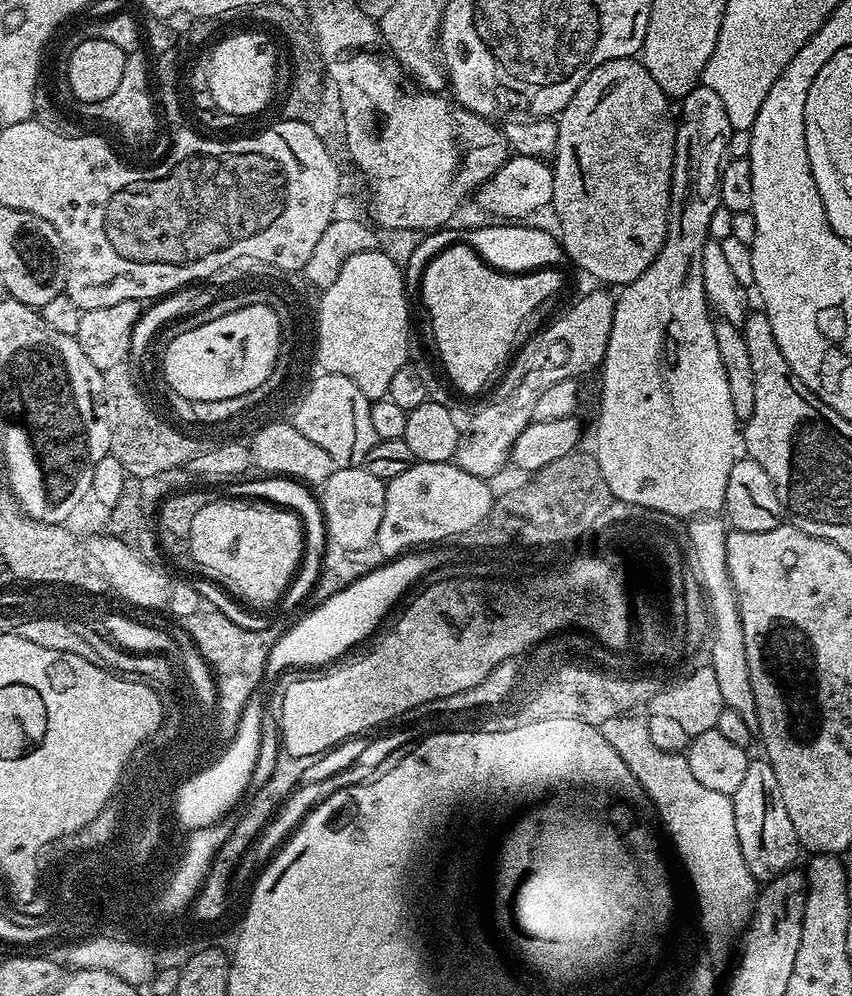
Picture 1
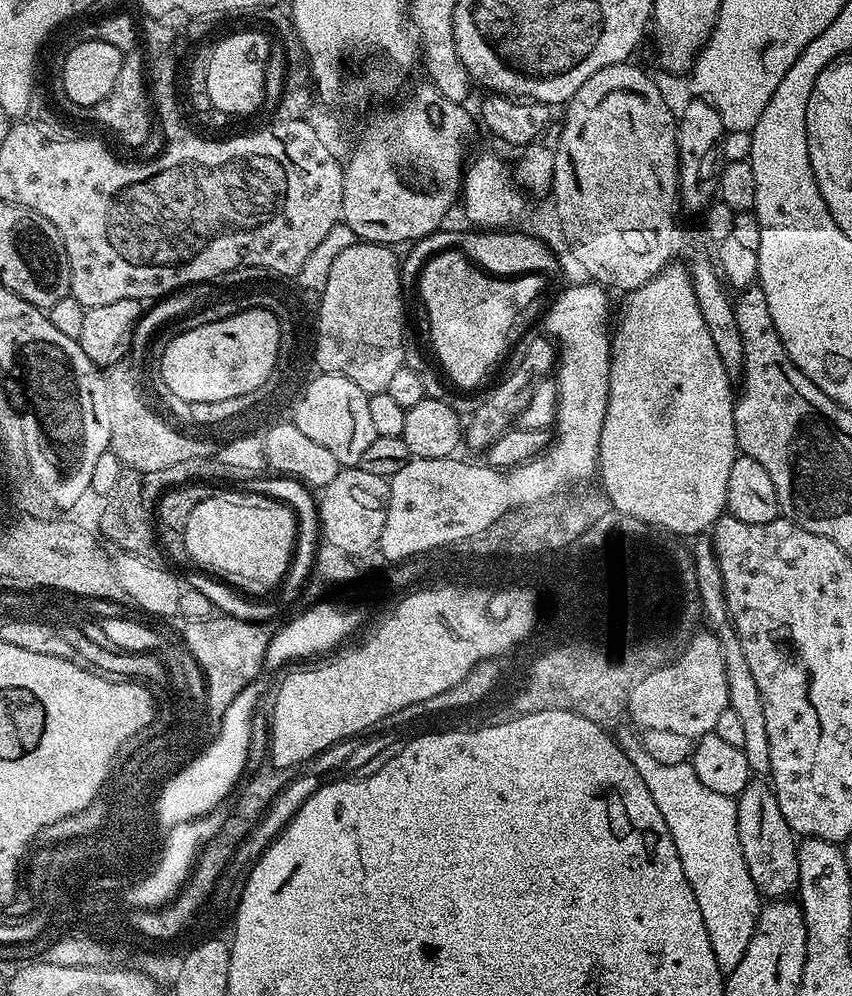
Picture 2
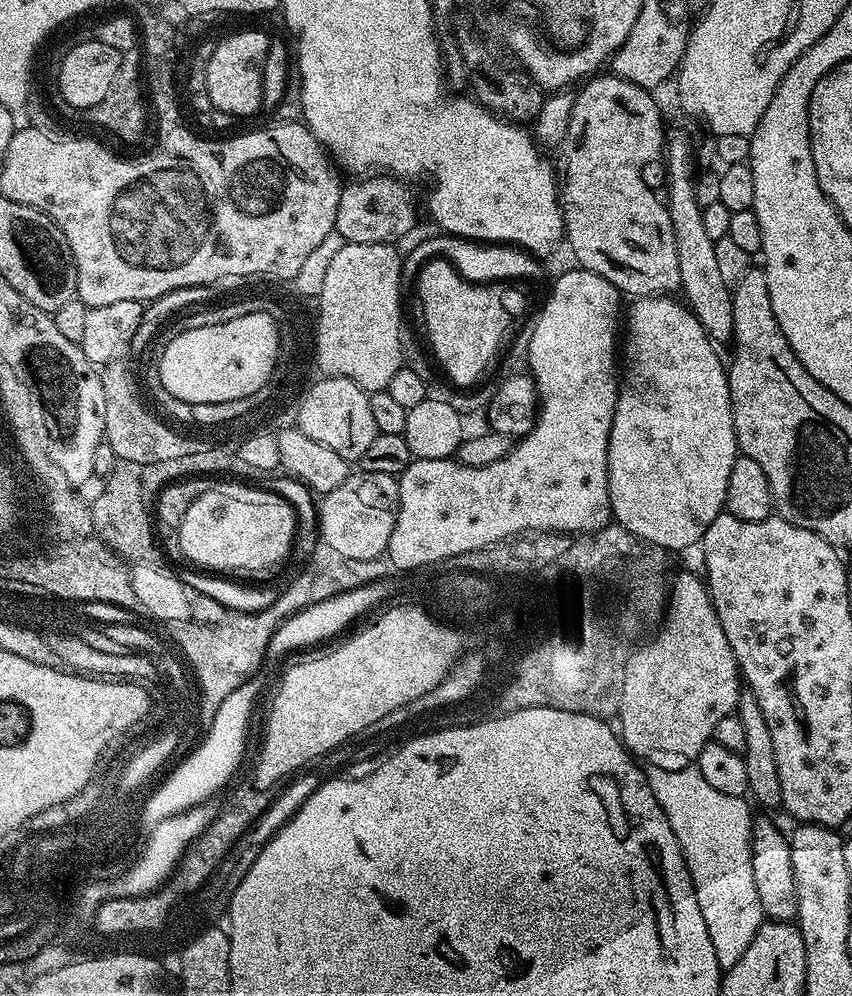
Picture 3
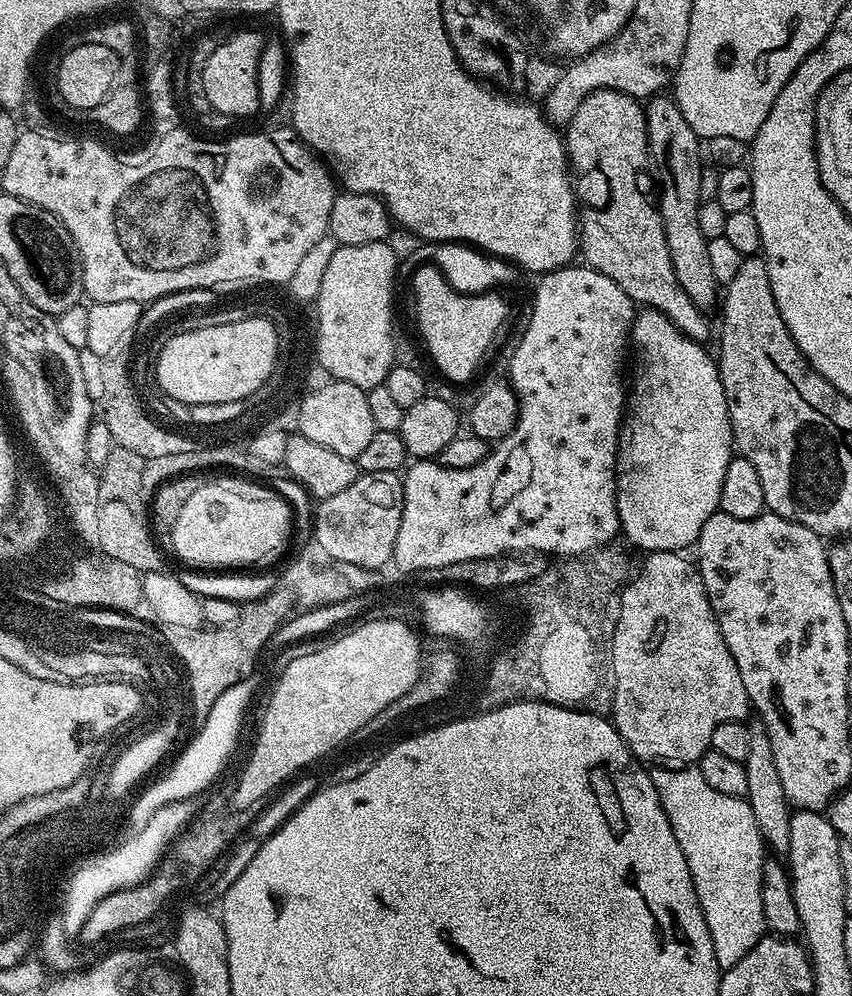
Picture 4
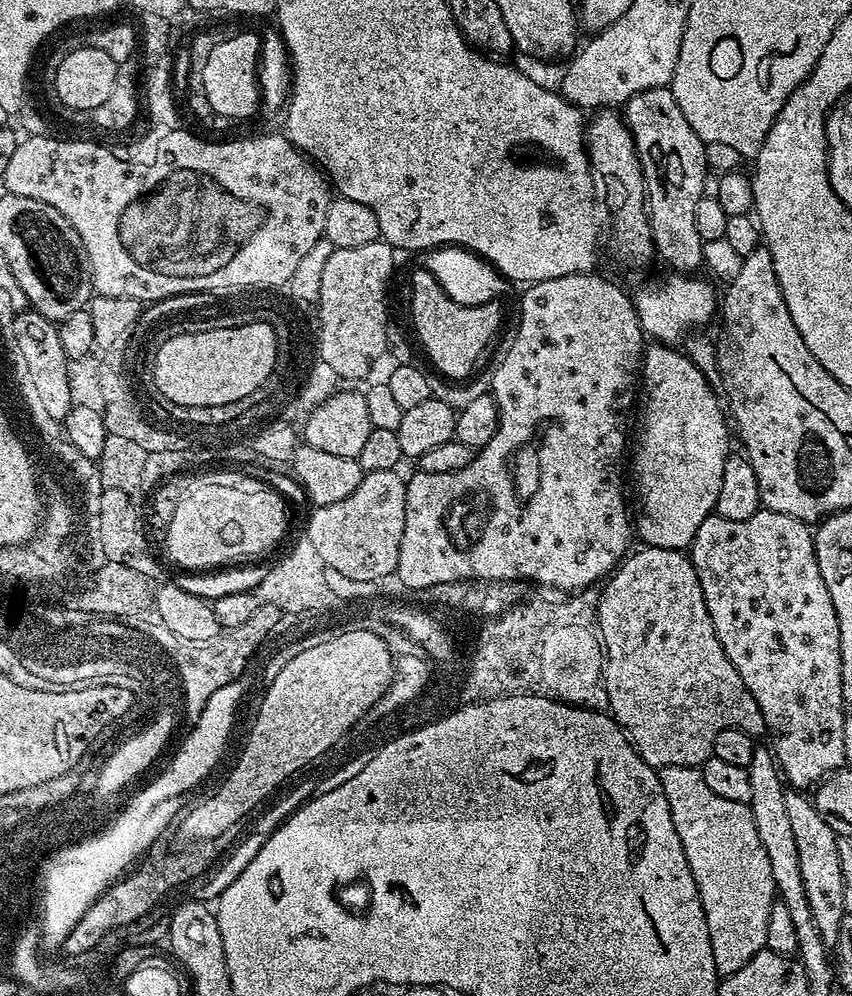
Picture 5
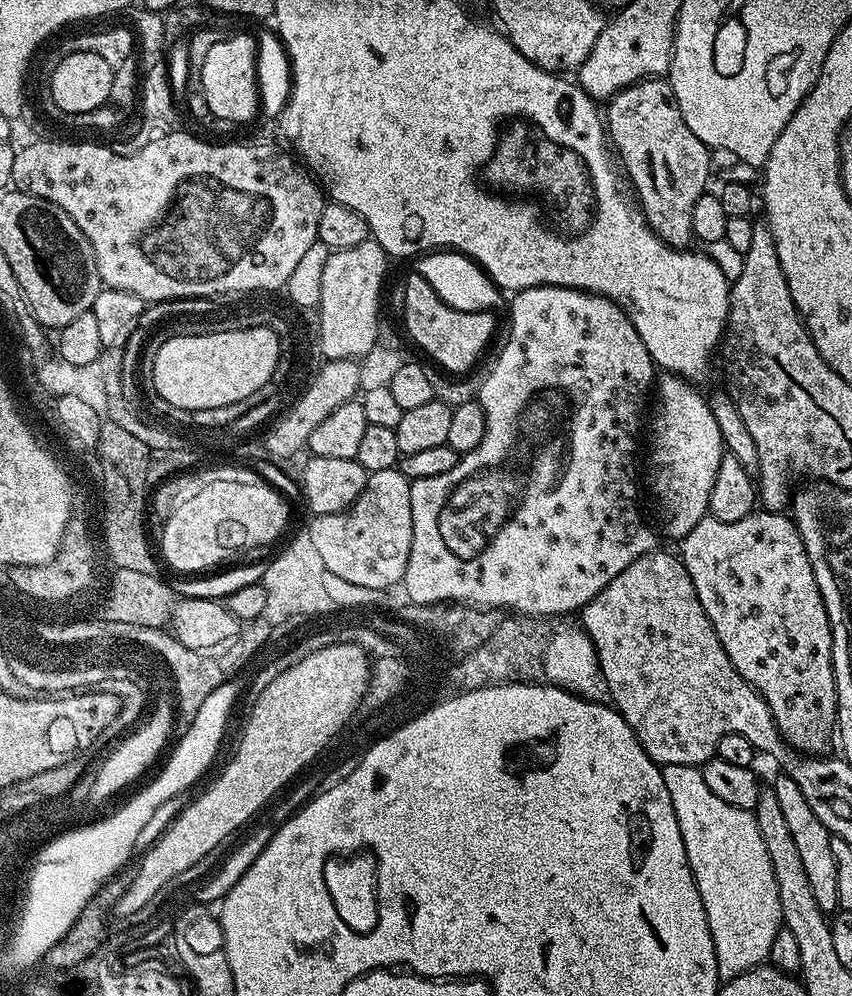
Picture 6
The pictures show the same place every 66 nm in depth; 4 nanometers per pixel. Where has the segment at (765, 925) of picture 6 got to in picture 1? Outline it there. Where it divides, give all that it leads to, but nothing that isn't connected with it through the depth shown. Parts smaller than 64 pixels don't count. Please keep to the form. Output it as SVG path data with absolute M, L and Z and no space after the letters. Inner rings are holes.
M623 712L621 716L606 718L598 726L599 730L606 742L622 754L622 760L630 766L630 774L638 778L647 803L654 809L659 823L660 820L664 823L676 847L676 856L688 871L688 884L696 895L696 908L700 911L699 931L707 951L713 957L728 956L748 930L758 895L758 881L746 870L746 858L742 858L742 846L738 846L732 798L702 786L690 770L687 755L680 753L679 756L659 748L647 722L636 715L640 714Z

